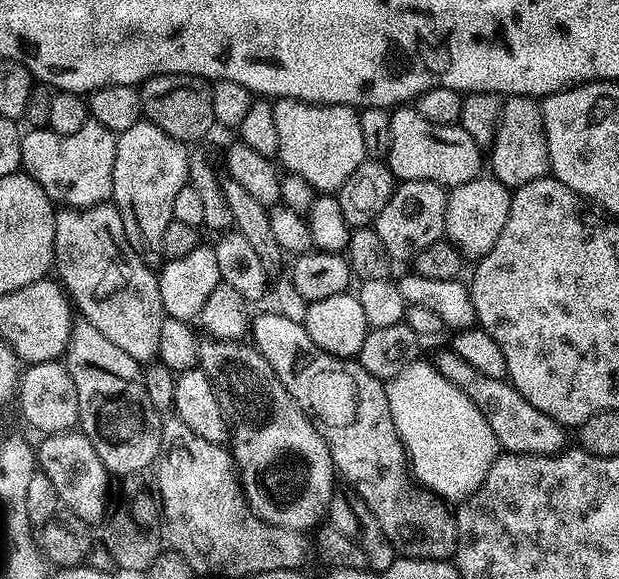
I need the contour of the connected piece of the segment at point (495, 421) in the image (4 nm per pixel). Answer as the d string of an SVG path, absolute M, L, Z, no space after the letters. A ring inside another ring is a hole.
M443 349L437 360L439 372L457 389L461 389L481 409L481 417L489 421L489 429L493 429L493 437L497 437L500 448L513 455L558 455L568 446L567 435L562 423L553 421L541 409L533 409L521 393L507 379L485 377L485 373L477 373L468 362L461 361L449 349Z

